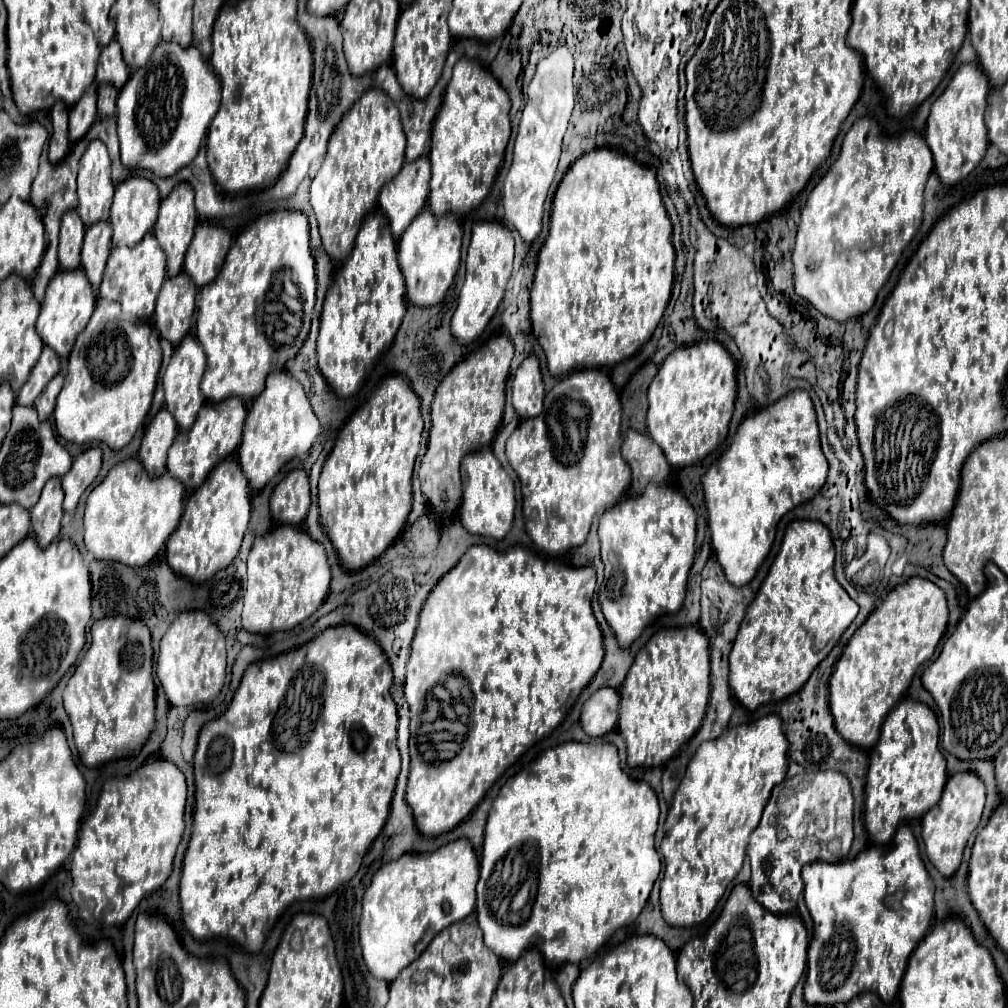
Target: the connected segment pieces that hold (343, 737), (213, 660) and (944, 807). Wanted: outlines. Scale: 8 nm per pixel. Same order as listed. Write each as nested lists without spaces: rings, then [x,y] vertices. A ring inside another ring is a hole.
[[[352,625],[330,627],[300,649],[292,649],[274,659],[264,659],[248,665],[242,683],[232,699],[232,705],[226,709],[224,715],[206,723],[204,729],[200,731],[194,755],[194,777],[196,777],[194,829],[186,849],[180,881],[182,919],[194,939],[202,941],[210,937],[228,937],[234,939],[248,953],[258,953],[264,947],[264,941],[272,931],[276,919],[288,905],[300,899],[326,897],[340,883],[356,875],[362,857],[366,855],[368,847],[372,845],[372,841],[378,837],[378,833],[386,823],[396,779],[400,775],[400,753],[396,747],[398,713],[396,703],[392,701],[390,695],[390,687],[392,687],[392,669],[388,659],[384,659],[380,645]]]
[[[204,611],[180,615],[160,641],[156,675],[164,687],[170,705],[190,707],[196,703],[212,703],[226,681],[226,645],[220,629]]]
[[[956,773],[948,779],[944,795],[936,807],[932,807],[924,819],[922,819],[922,837],[926,843],[926,855],[930,863],[944,875],[952,877],[962,861],[964,847],[974,833],[974,829],[980,823],[980,815],[984,809],[984,799],[986,799],[986,789],[984,783],[980,783],[978,775],[972,773]]]

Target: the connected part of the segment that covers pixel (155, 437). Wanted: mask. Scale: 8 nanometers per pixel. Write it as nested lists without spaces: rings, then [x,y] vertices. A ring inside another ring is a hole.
[[[160,409],[158,415],[146,427],[140,447],[140,461],[150,477],[160,477],[166,471],[166,453],[178,433],[176,421],[168,409]]]

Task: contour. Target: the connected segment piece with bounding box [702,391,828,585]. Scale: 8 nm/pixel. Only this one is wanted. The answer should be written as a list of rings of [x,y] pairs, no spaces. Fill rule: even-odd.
[[[792,391],[784,399],[764,407],[762,411],[746,417],[740,423],[728,451],[702,477],[710,539],[716,559],[728,583],[746,585],[752,581],[758,567],[772,549],[772,543],[776,539],[776,525],[782,519],[782,515],[788,513],[792,507],[810,501],[824,485],[826,473],[828,473],[828,461],[820,447],[816,411],[806,391]]]

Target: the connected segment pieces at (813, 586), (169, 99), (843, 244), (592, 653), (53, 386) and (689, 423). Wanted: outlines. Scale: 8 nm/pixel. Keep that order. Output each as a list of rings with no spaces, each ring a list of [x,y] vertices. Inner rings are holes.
[[[792,521],[786,529],[782,547],[764,579],[756,599],[748,605],[738,637],[730,653],[730,687],[736,699],[750,711],[760,705],[782,701],[798,693],[818,663],[832,651],[842,633],[858,615],[858,605],[846,595],[834,577],[834,545],[830,531],[818,521]]]
[[[162,41],[148,67],[128,79],[116,107],[122,163],[130,169],[150,169],[168,179],[198,155],[210,121],[220,107],[220,85],[196,45],[182,49],[176,43]]]
[[[860,117],[844,137],[840,157],[812,189],[802,209],[796,247],[792,253],[796,293],[814,305],[824,317],[830,317],[838,323],[868,313],[904,247],[914,239],[922,225],[922,193],[930,173],[932,153],[928,151],[928,145],[920,133],[906,131],[904,135],[890,139],[880,135],[874,119]]]
[[[480,543],[480,545],[472,545],[466,555],[460,559],[460,563],[450,569],[440,581],[438,585],[432,589],[432,595],[428,597],[428,603],[424,603],[424,611],[420,613],[420,625],[416,629],[414,641],[412,641],[412,653],[406,665],[406,683],[404,683],[404,697],[406,703],[410,705],[410,741],[408,741],[408,749],[410,749],[410,777],[408,777],[408,787],[406,787],[406,803],[412,807],[414,813],[414,821],[418,831],[424,837],[438,837],[442,833],[448,833],[450,829],[454,829],[460,821],[464,821],[474,807],[484,799],[486,791],[494,785],[494,781],[526,751],[530,749],[534,743],[538,743],[540,739],[544,739],[546,735],[550,735],[560,723],[562,719],[568,715],[568,711],[574,707],[580,691],[592,681],[592,677],[596,675],[602,657],[604,657],[604,647],[602,647],[602,631],[594,619],[592,607],[590,607],[590,597],[594,593],[594,585],[596,585],[596,569],[594,567],[572,567],[572,565],[564,565],[558,563],[552,557],[534,553],[530,549],[524,547],[512,547],[504,553]],[[440,675],[464,675],[470,693],[472,693],[472,705],[468,711],[468,733],[442,733],[440,737],[432,737],[432,735],[424,735],[420,733],[422,729],[422,713],[424,713],[424,699],[428,695],[428,691],[432,687],[436,687],[436,683],[440,683]]]
[[[64,373],[56,375],[56,379],[52,379],[52,383],[48,383],[48,387],[44,389],[44,393],[36,399],[34,409],[38,411],[40,421],[46,421],[46,419],[52,417],[54,407],[56,407],[56,397],[58,397],[58,393],[60,393],[62,383],[64,383]]]
[[[700,341],[672,351],[648,389],[646,429],[674,469],[694,465],[728,435],[736,401],[736,363],[718,341]]]

